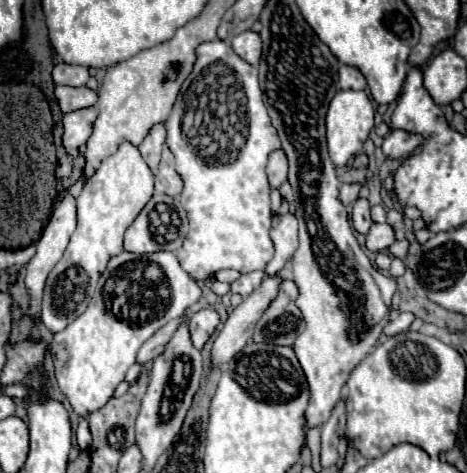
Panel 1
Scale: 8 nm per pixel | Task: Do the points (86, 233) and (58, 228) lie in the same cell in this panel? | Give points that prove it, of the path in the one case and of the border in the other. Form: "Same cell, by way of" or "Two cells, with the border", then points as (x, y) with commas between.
Two cells, with the border (46, 282), (51, 270), (63, 257), (69, 240), (76, 230), (76, 223), (78, 222), (76, 217), (76, 199)

